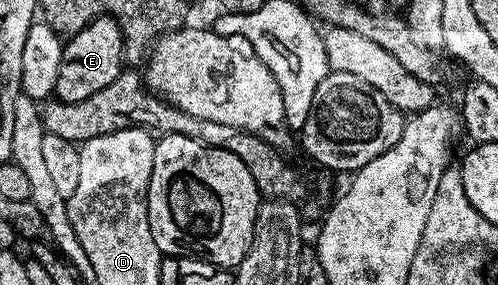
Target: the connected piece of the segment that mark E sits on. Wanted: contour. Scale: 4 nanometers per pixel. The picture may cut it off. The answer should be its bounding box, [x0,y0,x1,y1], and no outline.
[54,18,124,102]

